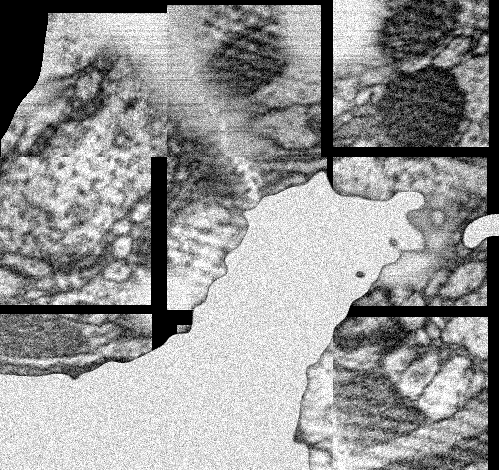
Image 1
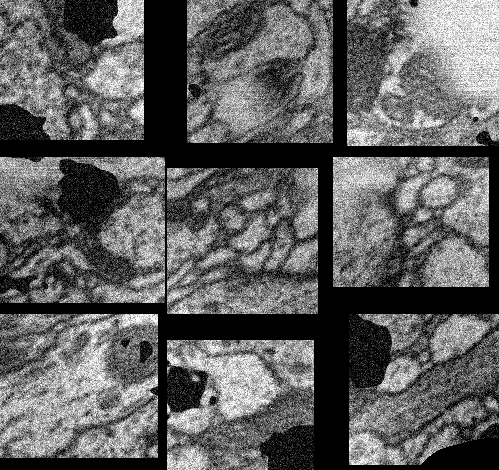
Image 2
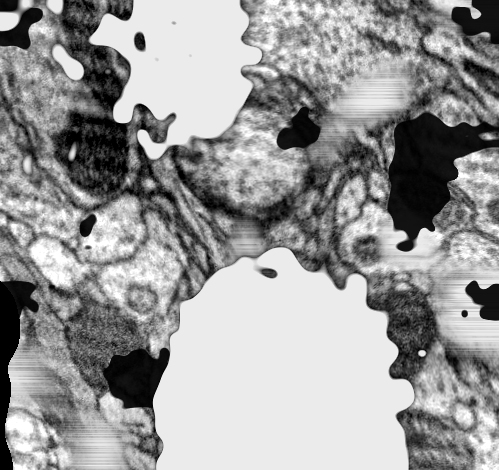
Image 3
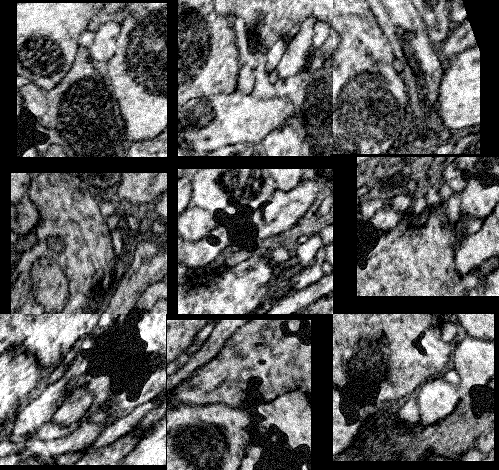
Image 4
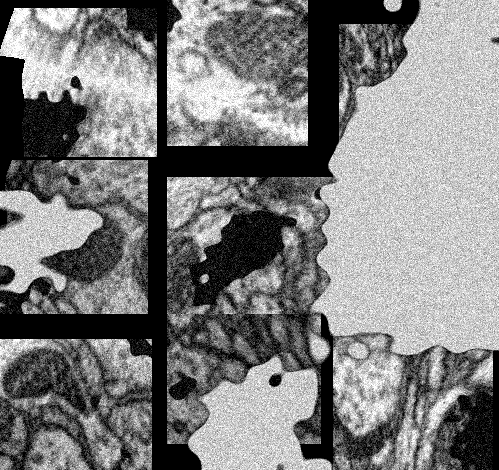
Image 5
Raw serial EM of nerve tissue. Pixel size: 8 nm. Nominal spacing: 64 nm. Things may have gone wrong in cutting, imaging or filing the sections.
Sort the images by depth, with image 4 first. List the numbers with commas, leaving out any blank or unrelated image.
4, 2, 5, 3, 1

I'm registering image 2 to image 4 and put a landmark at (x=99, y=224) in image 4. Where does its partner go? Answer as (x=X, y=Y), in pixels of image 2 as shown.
(x=56, y=102)

